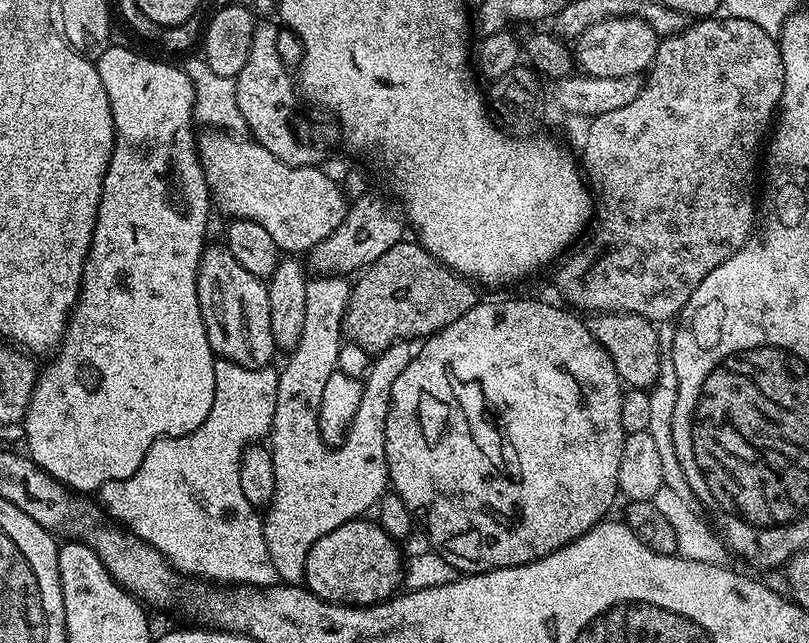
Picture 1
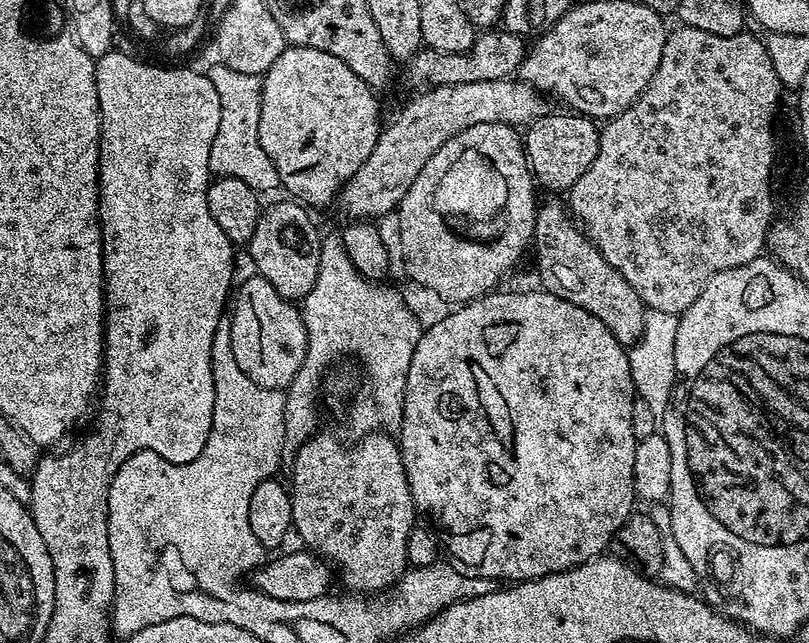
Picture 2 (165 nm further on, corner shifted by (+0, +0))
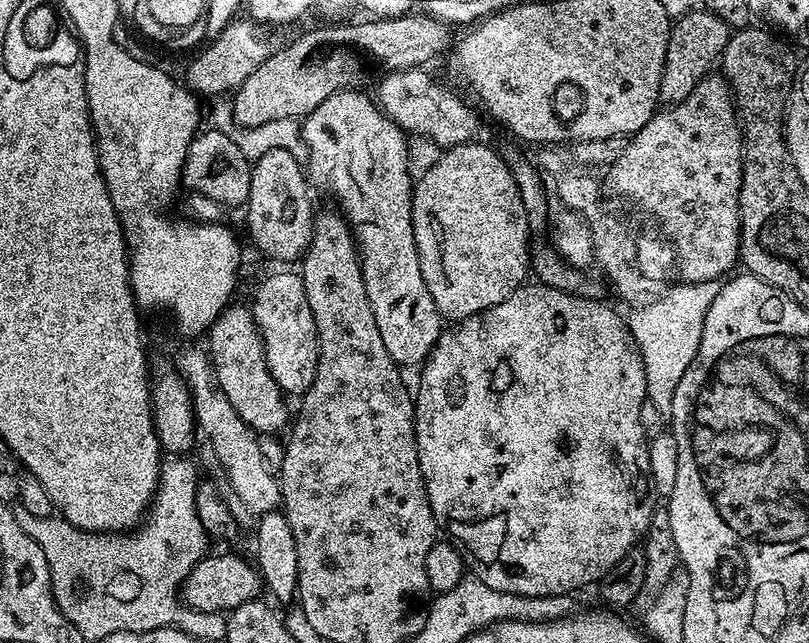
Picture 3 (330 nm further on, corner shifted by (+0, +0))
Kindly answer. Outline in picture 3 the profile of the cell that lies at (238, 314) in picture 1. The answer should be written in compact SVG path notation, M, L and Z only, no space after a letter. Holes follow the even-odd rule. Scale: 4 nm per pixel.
M299 271L276 272L260 284L256 297L250 301L252 317L260 327L264 339L266 366L274 382L289 397L303 397L314 382L320 358L320 343L314 326L314 314L310 314L310 302L306 302L304 277Z

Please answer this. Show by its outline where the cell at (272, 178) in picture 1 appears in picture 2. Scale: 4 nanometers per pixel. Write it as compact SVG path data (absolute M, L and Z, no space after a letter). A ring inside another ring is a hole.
M519 78L469 84L437 84L424 91L428 92L414 97L393 118L392 125L389 128L387 125L381 131L370 158L358 166L358 170L340 189L338 204L344 207L346 215L352 216L348 218L368 222L376 218L372 216L395 213L406 190L414 186L414 178L418 178L422 166L426 166L433 154L462 130L478 124L527 126L550 112L549 97Z

